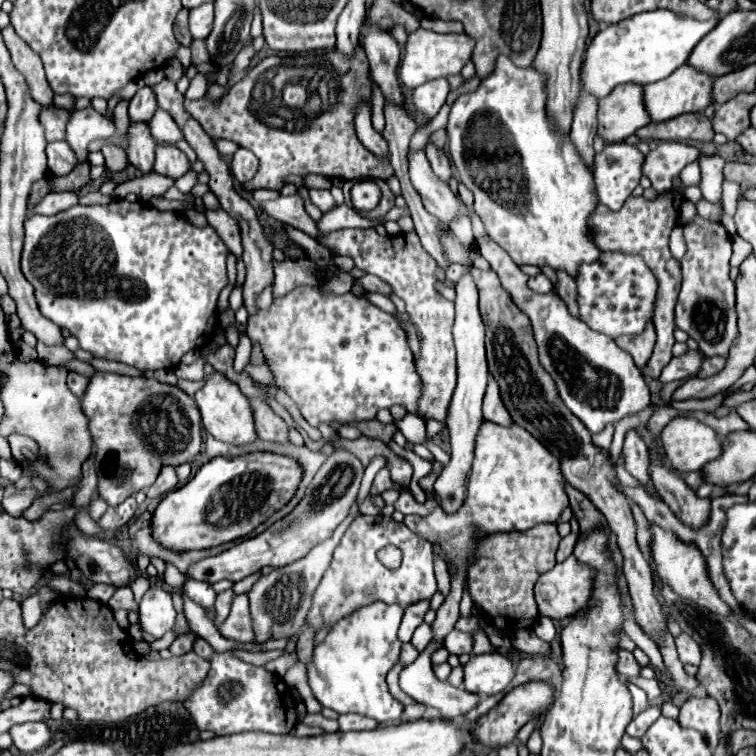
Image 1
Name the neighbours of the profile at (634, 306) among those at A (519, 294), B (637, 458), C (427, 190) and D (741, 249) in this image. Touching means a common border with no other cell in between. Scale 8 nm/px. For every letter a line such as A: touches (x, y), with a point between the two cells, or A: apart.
A: touches (595, 330)
B: apart
C: apart
D: apart

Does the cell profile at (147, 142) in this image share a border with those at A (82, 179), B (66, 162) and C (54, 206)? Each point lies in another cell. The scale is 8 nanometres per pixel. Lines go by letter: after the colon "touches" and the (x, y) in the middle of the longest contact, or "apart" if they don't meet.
A: apart
B: apart
C: apart

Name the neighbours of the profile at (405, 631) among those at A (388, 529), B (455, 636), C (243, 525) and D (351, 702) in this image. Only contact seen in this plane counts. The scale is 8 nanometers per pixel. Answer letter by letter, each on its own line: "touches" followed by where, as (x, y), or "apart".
A: touches (417, 601)
B: apart
C: apart
D: touches (399, 626)

